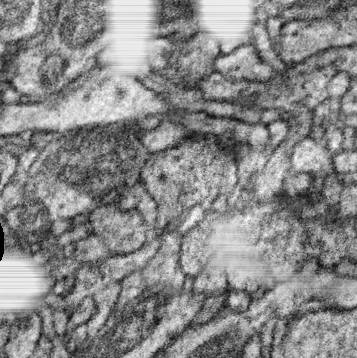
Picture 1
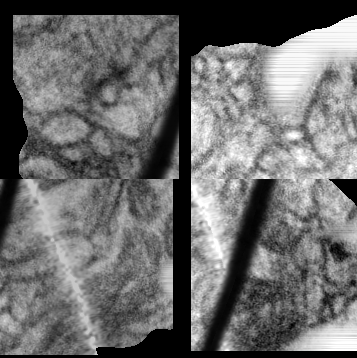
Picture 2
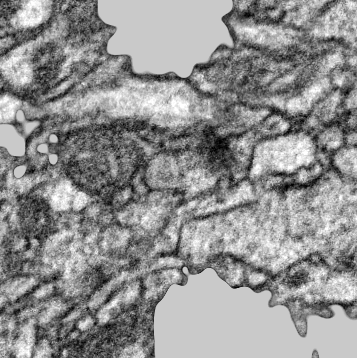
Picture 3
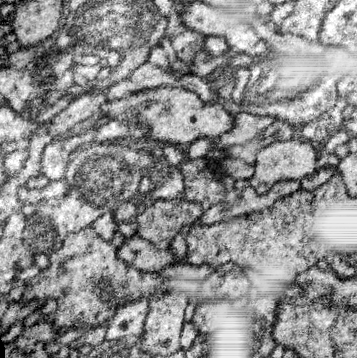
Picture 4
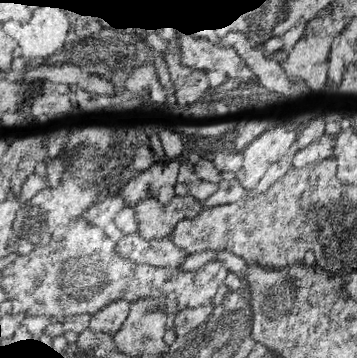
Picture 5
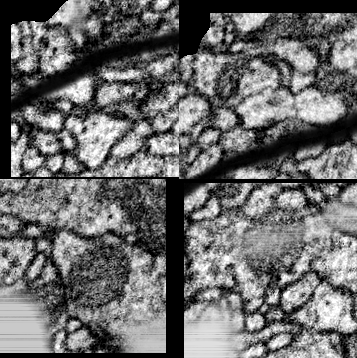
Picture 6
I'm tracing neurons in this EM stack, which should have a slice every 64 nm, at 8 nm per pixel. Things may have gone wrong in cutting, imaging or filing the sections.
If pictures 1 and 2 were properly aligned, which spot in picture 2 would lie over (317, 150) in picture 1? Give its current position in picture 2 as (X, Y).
(118, 131)

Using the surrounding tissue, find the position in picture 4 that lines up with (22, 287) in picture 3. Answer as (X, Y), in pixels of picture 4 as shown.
(31, 303)

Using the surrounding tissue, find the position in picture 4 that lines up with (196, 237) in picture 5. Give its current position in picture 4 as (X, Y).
(210, 246)

